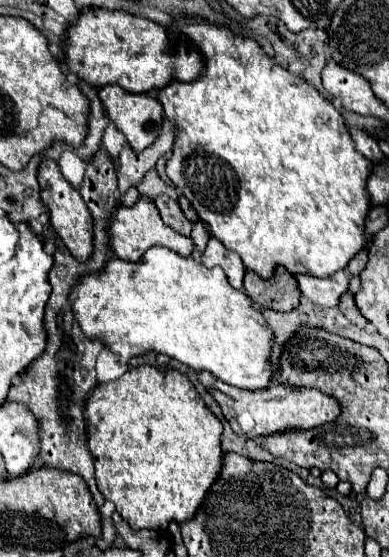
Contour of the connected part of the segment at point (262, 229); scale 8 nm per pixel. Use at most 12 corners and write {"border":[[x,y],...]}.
{"border":[[201,18],[167,176],[265,280],[373,236],[341,112]]}

